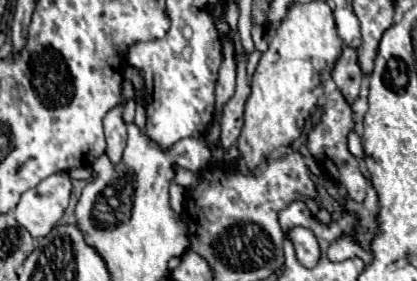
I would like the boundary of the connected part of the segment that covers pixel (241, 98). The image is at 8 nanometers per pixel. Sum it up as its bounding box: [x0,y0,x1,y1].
[221,57,249,149]

